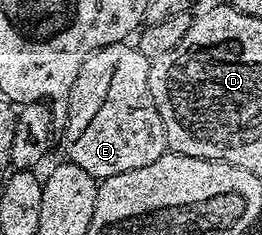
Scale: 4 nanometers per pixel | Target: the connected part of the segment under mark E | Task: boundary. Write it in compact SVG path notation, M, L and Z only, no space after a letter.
M140 50L135 60L129 60L125 66L117 66L111 74L113 86L105 88L105 108L101 114L93 112L99 116L99 120L93 126L69 124L70 134L75 135L75 141L71 144L70 163L85 170L85 174L89 174L97 182L123 182L128 178L150 173L151 166L159 163L162 165L163 155L168 155L169 145L165 126L161 122L153 88L151 92L151 71L145 52Z

